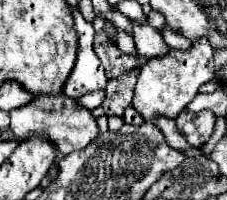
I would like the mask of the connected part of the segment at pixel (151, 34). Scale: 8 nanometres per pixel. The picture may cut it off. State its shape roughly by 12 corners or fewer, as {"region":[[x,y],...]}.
{"region":[[133,22],[139,56],[155,58],[169,52],[161,34],[147,22]]}

